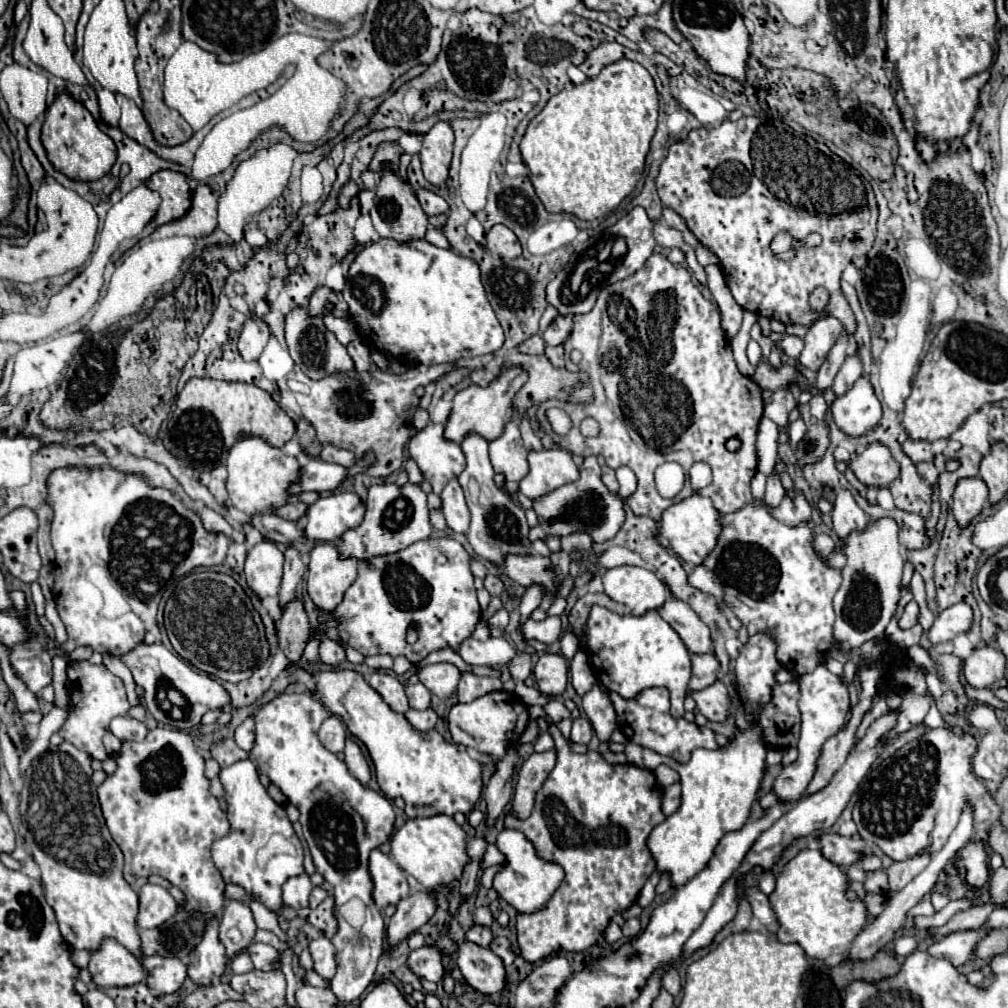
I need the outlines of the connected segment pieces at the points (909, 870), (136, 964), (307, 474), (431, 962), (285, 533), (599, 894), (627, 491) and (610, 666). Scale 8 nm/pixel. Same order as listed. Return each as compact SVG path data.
M919 854L919 856L913 856L911 860L891 864L889 870L887 870L891 894L895 894L895 892L899 892L901 888L905 888L905 886L929 864L929 860L931 860L931 858L929 858L927 854Z
M111 938L103 940L101 948L91 952L89 972L91 972L91 982L97 988L135 986L139 982L145 982L147 978L143 974L141 962L125 946L121 946Z
M309 460L309 464L301 468L301 478L291 488L291 492L307 492L307 490L333 492L345 478L347 468L323 460Z
M425 944L409 954L409 968L415 976L427 978L431 982L441 982L445 968L441 964L441 950L433 944Z
M273 512L251 516L249 526L255 528L255 530L259 530L265 540L269 540L269 542L279 542L279 544L291 544L291 542L295 542L299 536L303 536L303 532L297 528L295 522L287 522L287 520L279 518L279 516L273 514Z
M549 722L549 732L555 740L557 764L547 776L543 788L537 792L535 808L527 820L517 820L513 816L505 818L505 828L523 830L525 838L535 846L535 852L547 860L555 862L565 870L565 880L547 906L535 914L517 916L517 940L521 954L527 962L539 962L553 952L583 952L597 944L599 936L609 926L615 914L625 912L637 902L637 896L655 872L655 862L647 848L649 832L665 820L661 810L661 786L651 770L633 764L609 764L599 752L575 754L569 740L559 732L559 728Z
M627 466L617 468L617 480L619 480L619 484L621 484L619 494L621 494L623 498L627 498L627 496L631 496L631 494L635 492L635 488L637 488L637 478L635 478L635 474L633 474L631 468L627 468Z
M593 606L587 622L587 654L599 684L631 700L647 688L667 688L671 694L671 716L683 718L683 700L691 678L691 658L679 634L659 616L657 610L645 616L619 616L603 606Z

